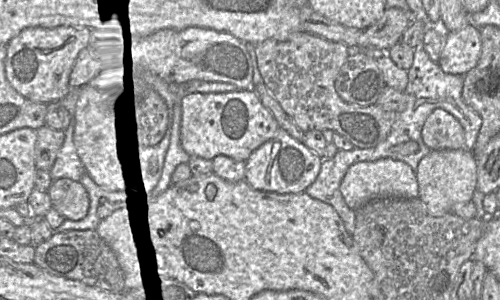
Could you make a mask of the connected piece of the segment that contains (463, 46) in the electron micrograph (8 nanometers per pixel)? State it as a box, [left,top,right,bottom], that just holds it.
[438,24,481,76]

